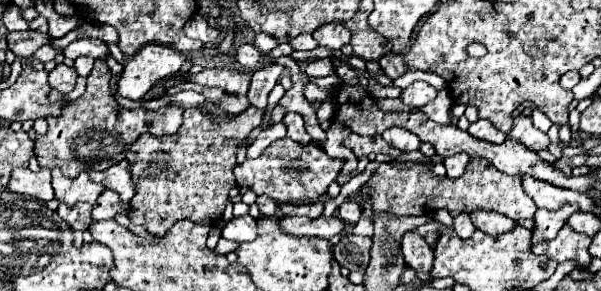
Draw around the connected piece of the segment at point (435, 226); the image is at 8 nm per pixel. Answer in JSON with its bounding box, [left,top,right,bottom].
[413,220,451,236]

